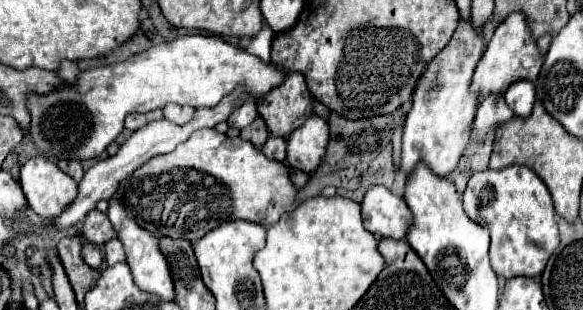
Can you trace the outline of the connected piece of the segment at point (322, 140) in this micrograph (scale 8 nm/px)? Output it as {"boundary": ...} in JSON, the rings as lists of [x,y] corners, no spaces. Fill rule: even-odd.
{"boundary":[[[310,115],[302,127],[294,129],[288,139],[286,163],[304,173],[312,173],[326,151],[328,145],[328,123],[320,115]]]}

